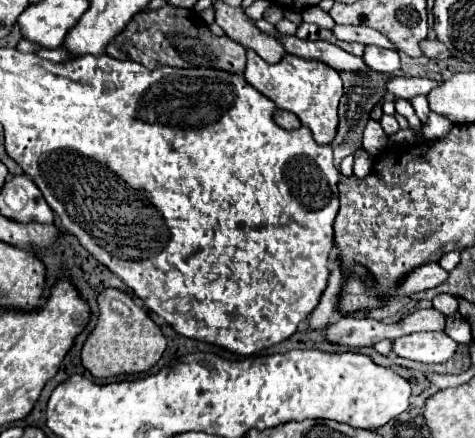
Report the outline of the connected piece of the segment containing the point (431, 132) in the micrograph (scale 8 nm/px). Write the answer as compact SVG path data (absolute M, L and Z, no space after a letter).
M436 112L428 114L428 120L420 128L420 136L424 140L438 140L440 136L446 136L448 130L451 130L453 123L446 120L444 116L438 116Z

